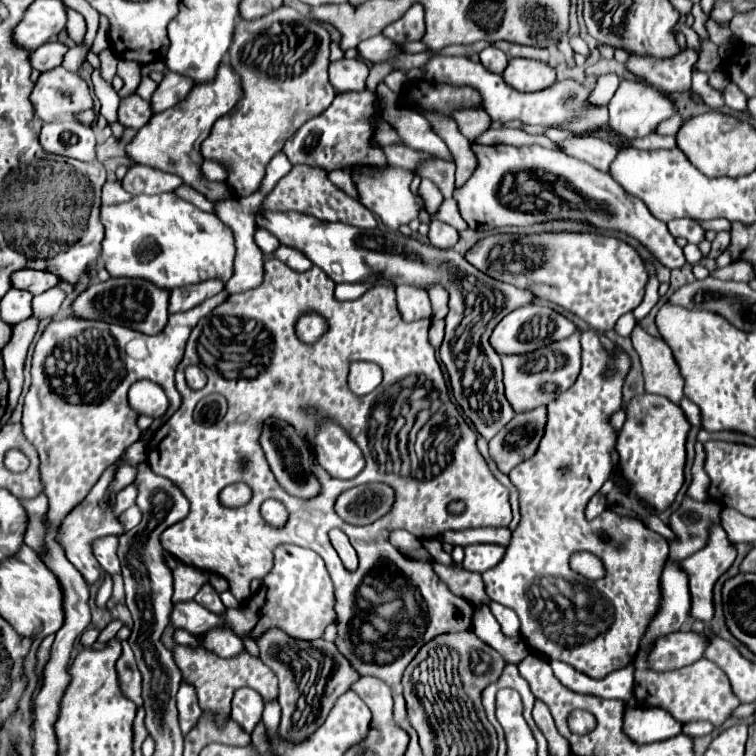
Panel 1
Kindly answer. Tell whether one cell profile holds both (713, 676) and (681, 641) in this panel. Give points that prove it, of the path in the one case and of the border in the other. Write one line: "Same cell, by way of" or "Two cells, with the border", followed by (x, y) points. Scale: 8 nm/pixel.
Two cells, with the border (651, 647), (651, 652), (647, 655), (647, 663), (648, 667), (656, 672), (682, 669), (684, 666), (694, 664), (694, 662), (703, 657)

